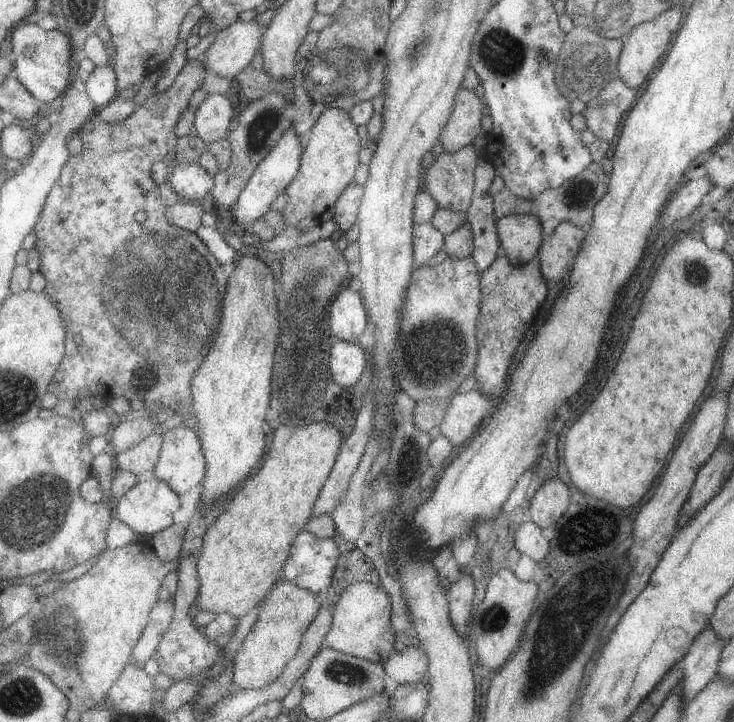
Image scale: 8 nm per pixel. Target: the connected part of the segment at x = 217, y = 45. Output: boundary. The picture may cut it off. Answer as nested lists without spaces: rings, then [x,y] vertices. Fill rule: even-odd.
[[[237,20],[231,26],[219,30],[213,44],[203,54],[199,54],[195,62],[201,64],[205,74],[233,80],[253,60],[261,46],[263,34],[265,28],[257,26],[255,20]]]

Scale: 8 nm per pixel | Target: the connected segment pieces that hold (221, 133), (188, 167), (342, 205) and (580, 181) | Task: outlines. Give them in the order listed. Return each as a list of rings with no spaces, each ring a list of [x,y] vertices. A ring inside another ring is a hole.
[[[209,94],[195,110],[193,134],[199,136],[205,144],[223,140],[229,134],[229,122],[233,110],[229,100],[223,94]]]
[[[173,164],[169,170],[169,188],[183,200],[201,202],[201,198],[211,192],[213,176],[195,164]]]
[[[351,182],[339,194],[331,220],[337,224],[337,230],[341,230],[343,234],[351,228],[351,224],[357,222],[357,210],[359,210],[361,198],[363,198],[363,186],[355,184],[355,182]]]
[[[591,162],[583,172],[579,172],[579,176],[573,176],[571,180],[565,180],[559,188],[543,190],[533,200],[533,208],[531,208],[531,216],[535,216],[541,222],[543,236],[549,236],[561,222],[569,222],[577,228],[589,224],[595,204],[607,194],[607,182],[609,182],[609,178],[605,176],[601,164]]]

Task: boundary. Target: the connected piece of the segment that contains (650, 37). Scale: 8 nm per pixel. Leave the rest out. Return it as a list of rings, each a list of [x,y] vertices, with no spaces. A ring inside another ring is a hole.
[[[677,4],[677,6],[657,14],[653,20],[637,24],[635,28],[631,28],[631,32],[627,32],[621,38],[623,48],[621,48],[619,62],[617,62],[617,74],[623,80],[623,84],[627,84],[629,88],[639,88],[647,80],[647,76],[655,70],[659,58],[665,54],[665,50],[667,50],[667,46],[671,42],[673,32],[681,24],[681,8],[683,8],[683,4]]]

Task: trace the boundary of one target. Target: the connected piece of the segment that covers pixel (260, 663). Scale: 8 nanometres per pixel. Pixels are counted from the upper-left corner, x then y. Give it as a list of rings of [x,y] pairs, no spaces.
[[[279,574],[277,582],[267,590],[265,598],[261,600],[261,606],[257,606],[259,616],[235,654],[231,682],[237,690],[259,690],[271,684],[283,672],[285,664],[297,654],[303,632],[321,610],[319,596],[321,594],[303,590],[301,586],[281,578]]]

